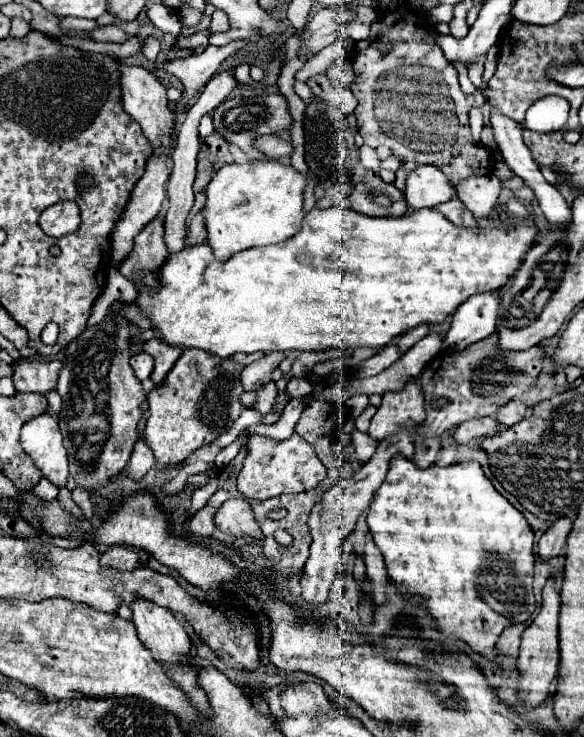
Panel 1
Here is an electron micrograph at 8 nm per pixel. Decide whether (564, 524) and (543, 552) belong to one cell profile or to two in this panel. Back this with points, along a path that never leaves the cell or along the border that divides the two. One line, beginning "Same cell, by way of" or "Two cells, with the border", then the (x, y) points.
Same cell, by way of (552, 538)

